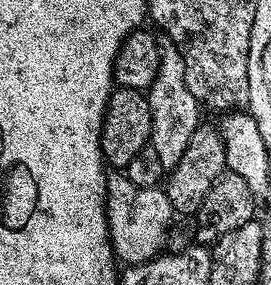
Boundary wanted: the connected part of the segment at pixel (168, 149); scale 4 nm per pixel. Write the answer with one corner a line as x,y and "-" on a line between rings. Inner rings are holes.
170,42
164,43
161,48
159,58
159,69
157,78
153,78
151,87
146,89
147,105
151,115
151,139
149,146
157,150
161,158
161,166
165,170
177,166
181,156
185,153
185,148
189,144
193,132
201,125
199,112
201,105
197,98
189,92
185,82
185,62
177,50
177,46

